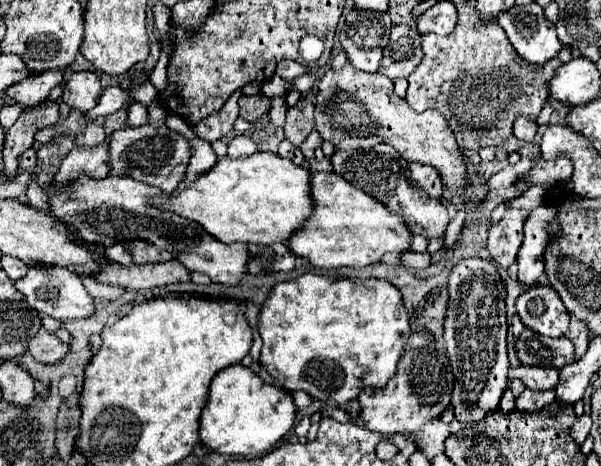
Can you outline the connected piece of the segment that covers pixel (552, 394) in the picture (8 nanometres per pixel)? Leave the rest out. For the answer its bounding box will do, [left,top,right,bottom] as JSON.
[516,390,556,412]

